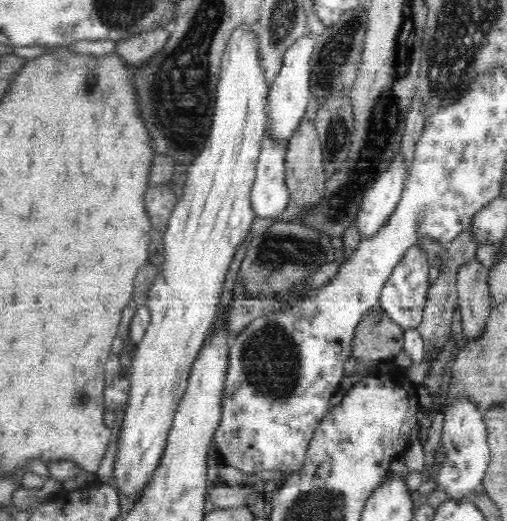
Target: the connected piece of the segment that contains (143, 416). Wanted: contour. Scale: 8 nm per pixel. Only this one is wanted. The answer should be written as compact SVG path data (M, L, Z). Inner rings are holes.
M240 23L231 32L230 41L226 43L220 63L222 69L219 72L210 135L206 137L202 151L188 166L184 195L180 197L180 201L176 201L164 233L164 259L158 267L155 284L150 288L146 304L152 317L142 341L136 344L134 362L130 368L130 393L124 422L118 435L114 476L110 482L119 495L125 495L134 503L137 501L134 499L141 495L144 487L150 483L150 477L154 475L155 468L162 459L176 408L186 391L193 369L192 364L208 338L212 322L217 315L224 277L234 259L236 247L246 239L255 218L250 203L250 192L255 180L262 140L268 126L269 99L269 87L266 85L258 57L255 32L257 27L257 23Z

